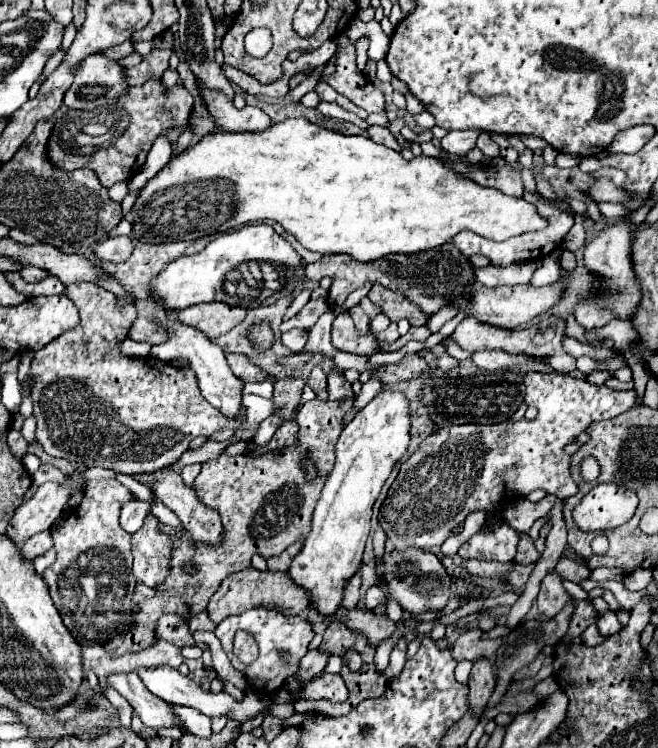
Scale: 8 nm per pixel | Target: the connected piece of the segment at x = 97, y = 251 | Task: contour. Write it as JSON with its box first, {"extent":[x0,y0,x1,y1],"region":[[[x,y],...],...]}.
{"extent":[93,236,135,262],"region":[[[129,236],[105,238],[93,246],[93,254],[99,262],[123,262],[131,256],[135,242]]]}

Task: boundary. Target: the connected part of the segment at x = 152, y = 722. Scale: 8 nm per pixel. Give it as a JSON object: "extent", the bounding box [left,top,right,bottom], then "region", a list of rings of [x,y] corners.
{"extent":[109,674,183,728],"region":[[[115,674],[109,678],[109,684],[127,698],[127,702],[133,706],[133,712],[141,718],[141,722],[147,728],[183,728],[183,720],[179,720],[173,714],[173,708],[169,704],[165,704],[163,700],[159,700],[157,696],[153,696],[145,684],[141,682],[139,674]]]}

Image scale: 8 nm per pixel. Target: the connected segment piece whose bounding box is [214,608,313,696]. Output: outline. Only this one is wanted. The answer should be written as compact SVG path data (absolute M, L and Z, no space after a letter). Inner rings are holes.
M265 608L249 610L239 616L229 616L217 625L214 633L223 644L223 650L227 652L233 668L237 668L247 678L249 686L255 692L261 692L263 696L267 696L269 692L269 680L271 680L271 694L273 694L293 672L297 672L297 664L307 654L307 646L313 640L313 630L307 620L303 620L301 616L277 616L277 612L265 612ZM239 630L249 632L259 646L259 658L253 664L241 664L233 654L233 638ZM281 652L287 652L287 656L279 656ZM249 666L251 666L251 676L249 676Z

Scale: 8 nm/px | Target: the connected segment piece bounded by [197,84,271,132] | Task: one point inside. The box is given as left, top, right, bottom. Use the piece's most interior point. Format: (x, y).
(249, 119)

